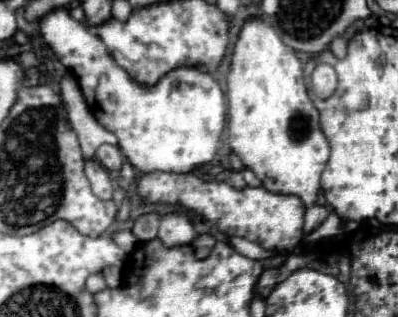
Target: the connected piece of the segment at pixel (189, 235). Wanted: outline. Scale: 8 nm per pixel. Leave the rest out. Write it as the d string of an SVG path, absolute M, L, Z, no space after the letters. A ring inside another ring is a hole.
M167 213L161 217L161 225L159 225L159 239L167 245L167 247L175 247L175 245L187 245L195 239L195 231L193 231L193 221L183 215L183 213Z

